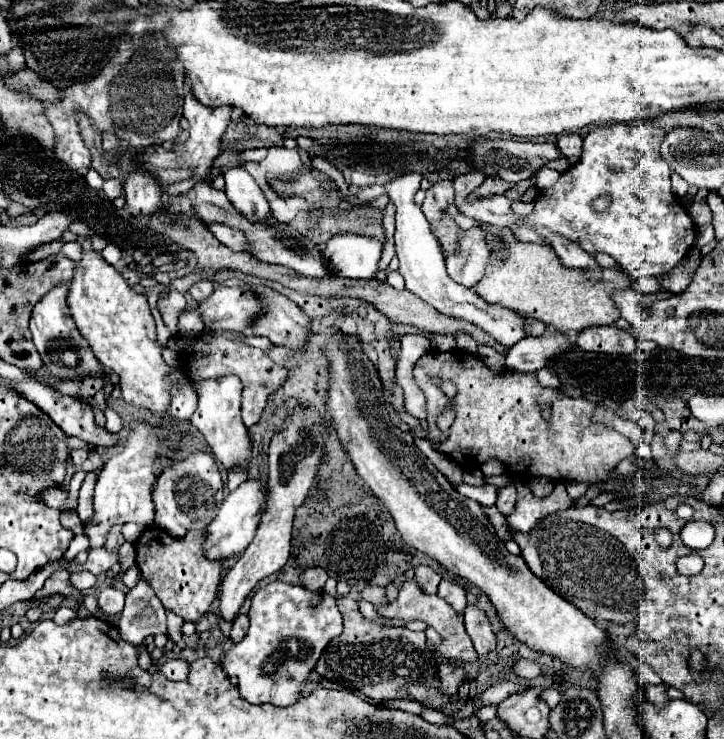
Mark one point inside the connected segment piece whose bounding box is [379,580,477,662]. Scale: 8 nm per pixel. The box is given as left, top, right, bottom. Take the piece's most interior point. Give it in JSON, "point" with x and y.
{"point":[411,604]}

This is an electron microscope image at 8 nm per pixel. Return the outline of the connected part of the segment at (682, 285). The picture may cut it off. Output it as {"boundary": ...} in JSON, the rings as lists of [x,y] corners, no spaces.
{"boundary":[[[695,250],[695,254],[689,254],[689,258],[685,258],[673,272],[661,276],[661,290],[667,290],[671,294],[681,294],[691,282],[691,276],[699,266],[699,260],[701,260],[699,252]]]}

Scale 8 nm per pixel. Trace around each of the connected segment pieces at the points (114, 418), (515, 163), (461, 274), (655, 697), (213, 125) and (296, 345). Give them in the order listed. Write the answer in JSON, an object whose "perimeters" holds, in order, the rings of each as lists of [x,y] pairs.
{"perimeters":[[[[105,408],[105,418],[107,418],[105,428],[107,428],[109,432],[121,432],[121,430],[123,430],[123,420],[121,420],[121,416],[119,416],[115,410]]],[[[479,138],[479,142],[469,148],[469,156],[475,168],[483,170],[487,176],[497,174],[505,182],[521,182],[525,178],[533,178],[535,172],[551,160],[559,158],[559,148],[553,142],[533,144],[533,142],[517,142],[517,140],[493,140],[493,138]]],[[[463,230],[459,252],[447,256],[447,274],[467,288],[473,288],[485,274],[489,264],[489,248],[483,240],[483,230]]],[[[665,684],[661,686],[647,686],[647,700],[659,708],[663,708],[667,702],[671,702],[671,698],[667,698],[667,688]]],[[[191,90],[187,92],[183,116],[191,124],[189,140],[183,146],[175,146],[173,152],[179,152],[187,160],[193,176],[203,176],[211,170],[213,160],[219,156],[221,136],[231,120],[231,110],[229,106],[209,108],[195,100]]],[[[263,284],[251,288],[257,290],[257,294],[267,302],[267,314],[257,318],[257,322],[251,326],[253,334],[267,336],[275,346],[285,346],[299,352],[305,350],[313,320],[283,294]]]]}

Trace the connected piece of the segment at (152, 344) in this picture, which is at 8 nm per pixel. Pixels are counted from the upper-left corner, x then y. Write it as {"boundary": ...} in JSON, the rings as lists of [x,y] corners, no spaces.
{"boundary":[[[77,238],[77,244],[83,248],[83,258],[75,266],[75,276],[69,284],[69,308],[79,326],[81,334],[93,348],[97,360],[121,380],[123,400],[137,408],[159,414],[163,420],[169,420],[171,406],[171,368],[163,360],[163,346],[157,342],[155,320],[151,316],[147,298],[131,290],[123,276],[107,264],[99,252],[91,250],[89,238]]]}

